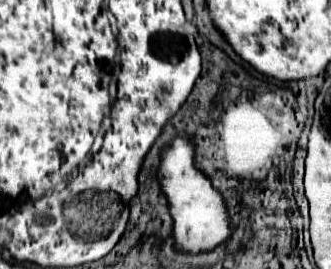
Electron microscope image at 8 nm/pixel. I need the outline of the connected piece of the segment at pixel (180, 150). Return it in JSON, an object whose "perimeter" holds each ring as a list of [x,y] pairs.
{"perimeter":[[[174,137],[172,147],[162,153],[160,183],[162,191],[168,197],[170,213],[174,217],[176,247],[190,253],[198,253],[198,251],[210,251],[228,239],[230,219],[220,193],[212,187],[210,179],[192,165],[192,157],[194,157],[194,143],[184,137]]]}

